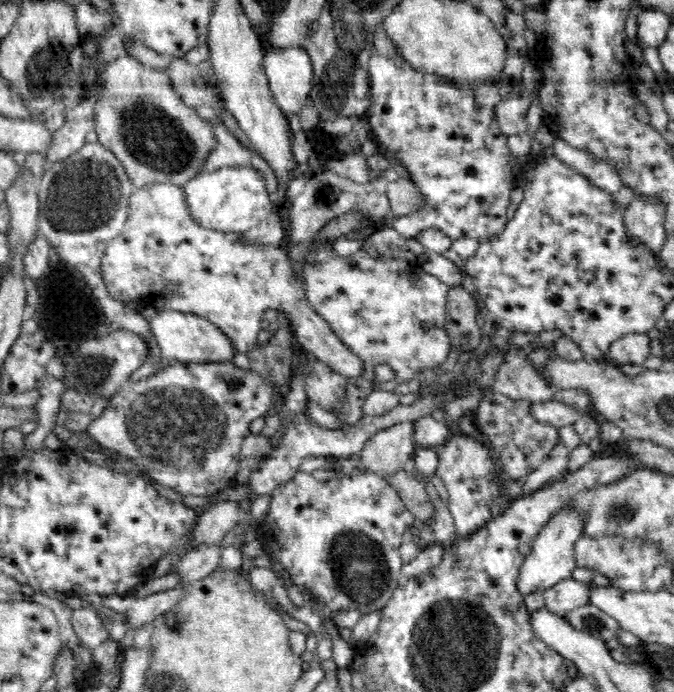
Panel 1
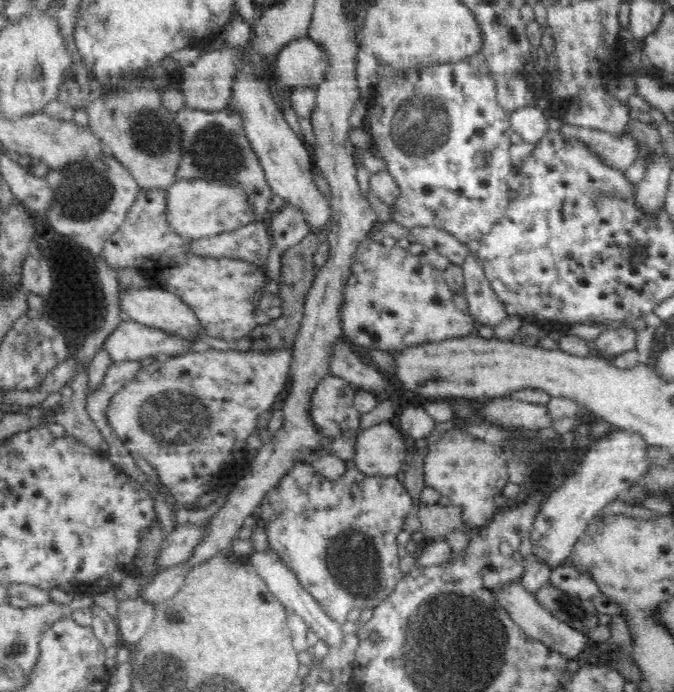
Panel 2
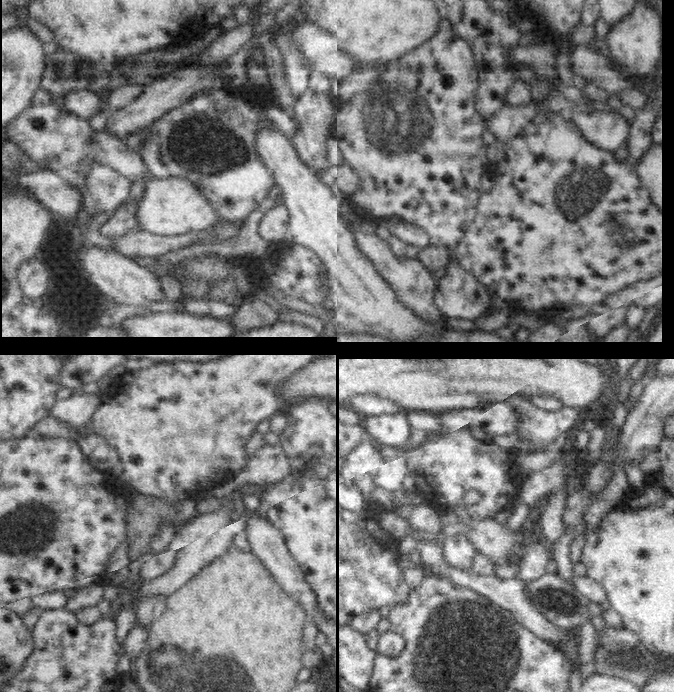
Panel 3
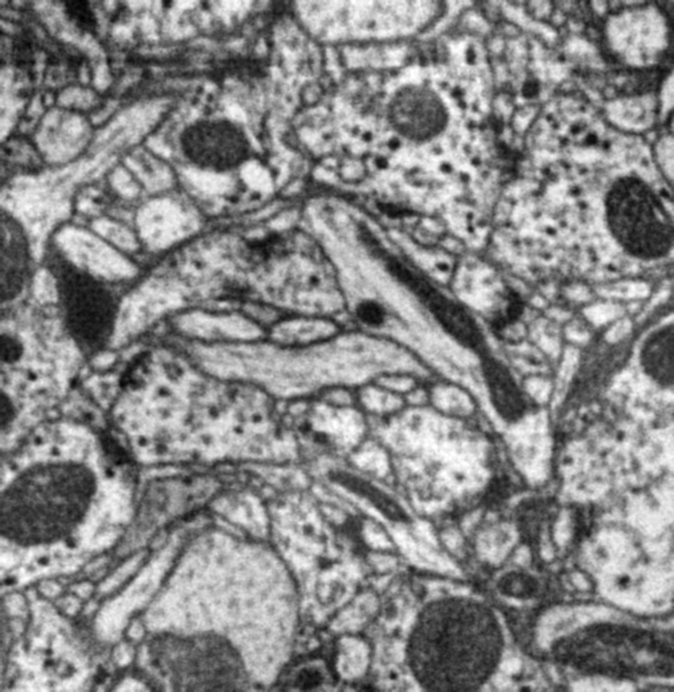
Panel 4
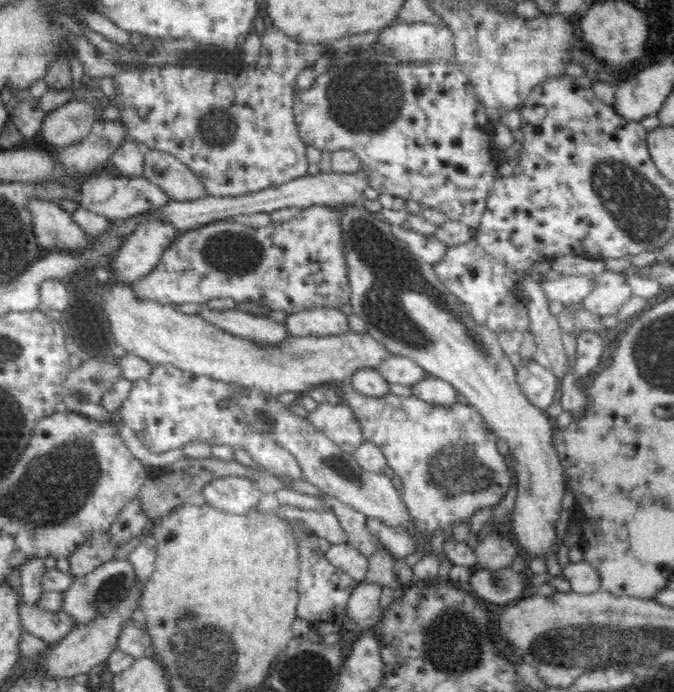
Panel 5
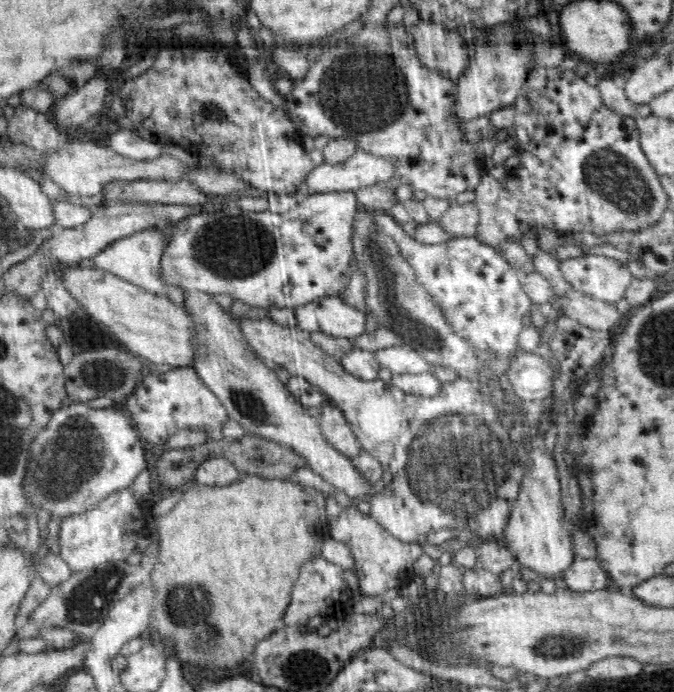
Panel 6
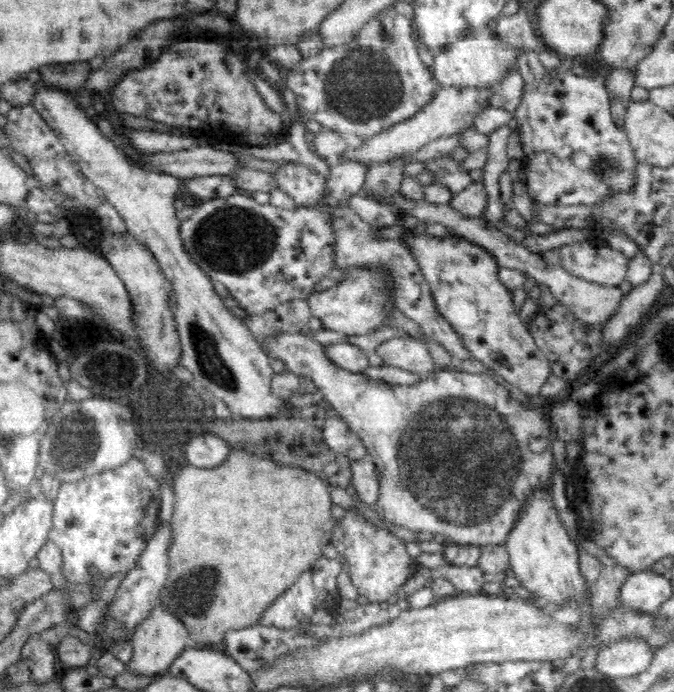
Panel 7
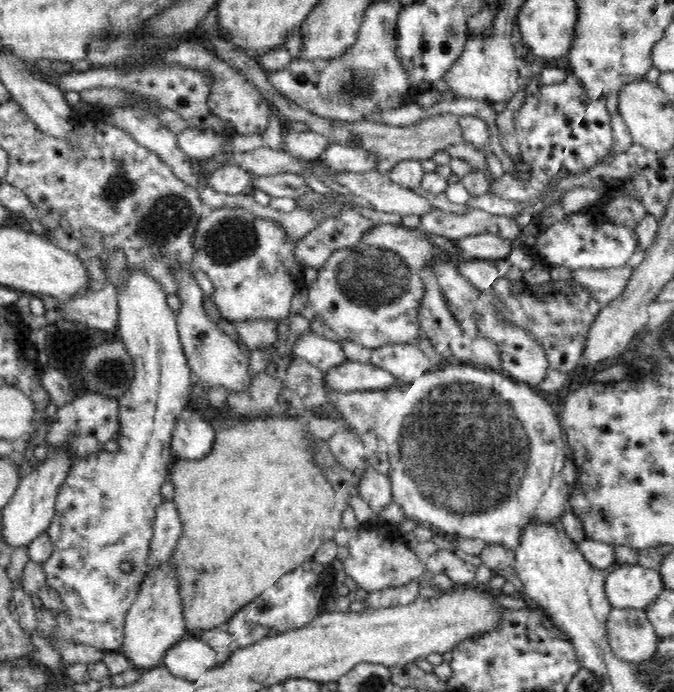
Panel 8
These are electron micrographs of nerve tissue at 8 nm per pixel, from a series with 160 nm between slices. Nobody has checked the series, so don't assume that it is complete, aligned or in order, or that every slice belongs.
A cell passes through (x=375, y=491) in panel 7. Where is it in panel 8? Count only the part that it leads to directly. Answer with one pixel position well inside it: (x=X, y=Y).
(x=376, y=488)

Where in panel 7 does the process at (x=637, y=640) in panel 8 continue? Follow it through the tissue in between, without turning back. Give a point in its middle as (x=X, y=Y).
(x=627, y=658)

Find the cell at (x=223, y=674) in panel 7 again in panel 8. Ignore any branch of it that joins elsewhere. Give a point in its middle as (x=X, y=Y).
(x=192, y=660)

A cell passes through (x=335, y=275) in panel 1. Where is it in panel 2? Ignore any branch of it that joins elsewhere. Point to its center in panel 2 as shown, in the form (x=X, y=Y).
(x=393, y=301)

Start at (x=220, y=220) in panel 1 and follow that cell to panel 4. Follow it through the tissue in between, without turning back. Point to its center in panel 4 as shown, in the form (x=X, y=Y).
(x=163, y=222)

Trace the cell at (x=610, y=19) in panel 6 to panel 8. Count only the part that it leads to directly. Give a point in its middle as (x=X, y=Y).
(x=547, y=24)

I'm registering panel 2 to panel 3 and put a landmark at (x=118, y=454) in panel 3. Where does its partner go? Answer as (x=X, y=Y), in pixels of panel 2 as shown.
(x=130, y=441)

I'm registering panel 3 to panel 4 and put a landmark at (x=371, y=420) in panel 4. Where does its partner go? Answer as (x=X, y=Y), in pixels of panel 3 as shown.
(x=363, y=437)

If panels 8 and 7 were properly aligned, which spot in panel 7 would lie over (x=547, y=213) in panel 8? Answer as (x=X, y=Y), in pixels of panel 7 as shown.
(x=542, y=220)

